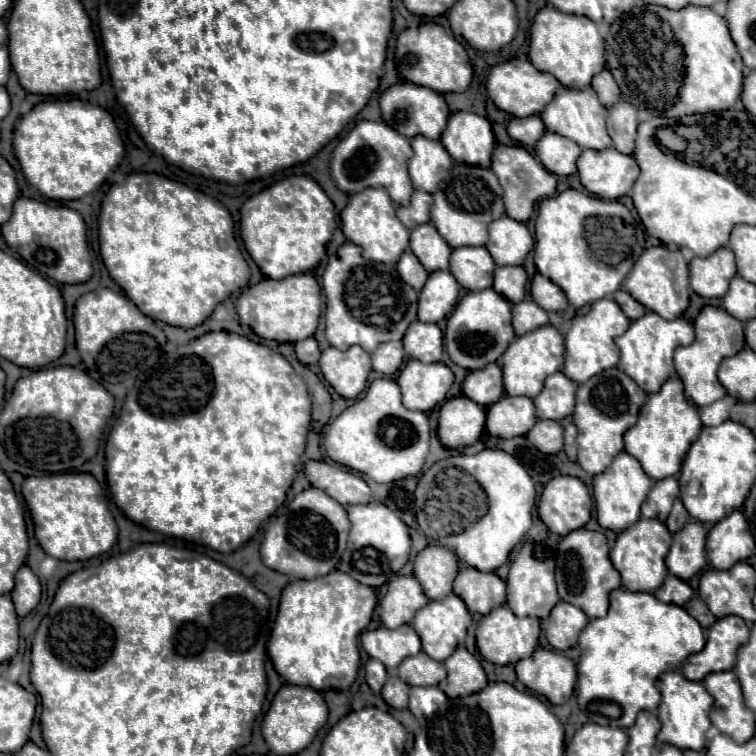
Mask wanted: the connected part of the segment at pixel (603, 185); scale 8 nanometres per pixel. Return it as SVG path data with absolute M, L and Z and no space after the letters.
M614 148L584 150L578 158L578 178L598 198L616 200L630 194L638 176L636 160Z

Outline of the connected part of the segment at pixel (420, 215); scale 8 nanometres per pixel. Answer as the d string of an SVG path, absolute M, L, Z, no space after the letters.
M414 190L412 202L408 206L398 206L396 214L400 222L412 230L422 222L430 222L430 206L432 206L432 194L424 190Z

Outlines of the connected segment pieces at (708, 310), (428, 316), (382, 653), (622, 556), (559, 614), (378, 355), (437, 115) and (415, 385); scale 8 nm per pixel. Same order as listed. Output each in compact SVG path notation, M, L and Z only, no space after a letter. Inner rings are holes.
M704 306L696 320L694 320L694 330L696 338L690 346L682 346L674 354L674 366L678 376L684 382L684 390L690 402L696 406L704 408L706 404L712 404L720 398L726 396L726 390L722 390L722 384L718 382L718 366L724 358L738 354L744 348L744 324L738 322L738 318L730 316L724 308L720 306ZM688 382L688 386L686 386Z
M446 270L432 272L418 298L418 320L420 322L444 320L456 306L458 294L460 286L450 272Z
M410 624L394 630L384 626L376 630L366 630L360 634L360 642L362 648L372 658L380 660L386 668L394 668L402 662L402 658L420 652L420 638Z
M640 518L636 524L622 530L616 538L614 548L610 550L610 560L622 576L622 584L630 592L654 592L666 578L668 570L664 558L672 546L672 534L660 520Z
M558 602L548 618L542 620L542 630L556 650L568 650L578 644L578 636L588 624L588 616L570 602Z
M384 342L372 354L372 368L380 374L392 376L400 370L404 362L404 346L402 342Z
M398 82L398 84L390 86L380 96L380 110L382 110L384 122L406 138L412 138L414 134L422 134L426 138L440 138L442 130L446 128L446 120L450 116L448 104L442 94L438 94L426 86L416 86L412 82Z
M408 360L396 382L402 390L402 404L408 410L430 412L446 398L454 374L442 362L424 364L420 360Z

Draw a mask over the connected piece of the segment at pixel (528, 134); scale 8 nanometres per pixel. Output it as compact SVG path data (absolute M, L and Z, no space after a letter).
M540 116L512 118L508 124L510 138L518 140L524 146L534 146L538 142L538 138L542 138L544 132L546 132L546 128L544 128L544 122L540 120Z

